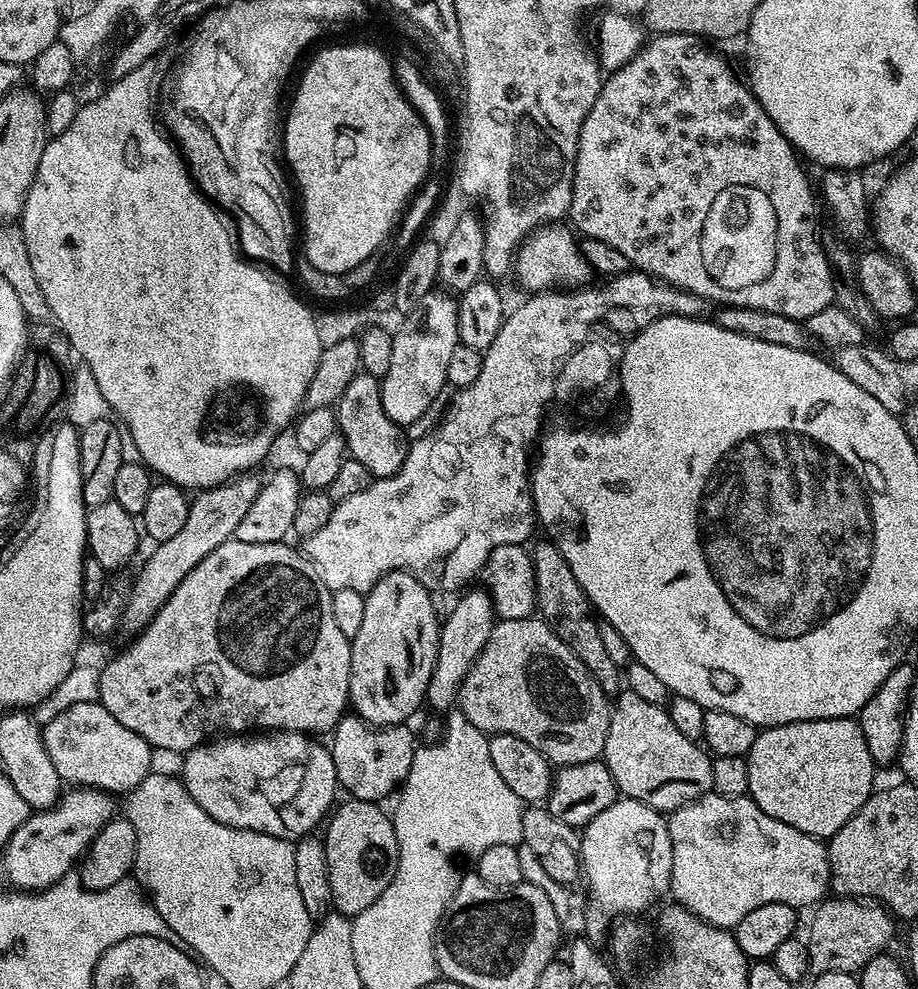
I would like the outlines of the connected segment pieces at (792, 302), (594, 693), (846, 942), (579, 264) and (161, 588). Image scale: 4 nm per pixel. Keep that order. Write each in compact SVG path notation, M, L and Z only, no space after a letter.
M681 32L653 35L644 47L634 54L634 58L630 58L630 62L615 69L609 75L612 77L609 80L607 77L601 83L598 98L594 98L594 106L590 106L590 114L586 114L582 122L582 134L578 138L578 154L574 162L571 223L581 237L598 238L598 242L606 242L614 246L614 250L626 254L628 263L633 269L646 272L666 284L673 284L684 292L698 294L713 305L733 304L754 310L770 310L770 314L786 314L786 318L806 322L810 314L818 314L818 310L826 310L826 306L834 303L832 271L824 247L820 244L821 233L816 232L818 200L817 197L816 200L812 197L813 185L812 188L808 185L808 176L803 168L805 165L796 149L780 133L778 126L774 126L766 110L753 96L751 87L743 79L740 81L736 77L735 70L707 46L709 47L701 37Z
M539 618L500 620L497 623L496 629L493 630L486 642L486 646L480 651L480 656L470 666L466 678L462 682L458 697L458 711L466 714L466 718L470 718L470 722L474 722L474 726L478 726L478 730L482 730L485 734L510 734L522 738L522 742L530 742L530 746L534 746L548 761L556 766L581 764L582 762L601 759L606 746L606 734L610 730L610 718L612 717L609 693L604 692L602 686L598 686L594 674L590 674L590 670L586 670L586 666L574 655L570 646L566 646L566 642L559 640L552 627Z
M828 898L815 909L812 929L806 935L811 971L859 973L870 958L881 955L892 936L894 917L887 908L864 898Z
M567 223L545 224L529 234L514 253L514 277L525 288L525 293L575 290L587 285L594 273L582 254L577 237Z
M241 474L235 480L227 480L225 484L197 491L191 497L182 530L178 530L174 538L159 541L153 547L156 549L149 554L148 561L141 566L140 573L128 592L124 608L122 604L122 628L132 632L131 634L143 632L145 626L158 614L158 610L162 610L182 578L186 578L186 574L190 574L190 570L194 570L194 566L198 566L198 562L202 562L202 558L206 558L210 550L218 550L222 542L235 537L238 522L242 522L242 517L246 510L250 510L254 498L258 498L261 483L261 477L256 477L256 474Z

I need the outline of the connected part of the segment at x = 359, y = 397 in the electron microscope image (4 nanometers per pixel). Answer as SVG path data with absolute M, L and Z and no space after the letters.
M361 370L350 380L345 393L334 405L336 427L344 438L349 457L361 462L377 479L400 471L408 445L401 425L391 420L383 408L380 387L379 377Z

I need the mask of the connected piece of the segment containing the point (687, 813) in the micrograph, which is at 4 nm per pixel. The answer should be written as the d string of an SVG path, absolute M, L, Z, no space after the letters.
M701 796L693 804L671 813L667 821L672 847L671 899L690 909L707 924L732 930L742 918L746 918L746 914L750 914L750 910L766 906L766 902L782 902L804 910L807 904L819 905L829 895L832 871L825 841L770 818L770 814L766 814L751 798Z

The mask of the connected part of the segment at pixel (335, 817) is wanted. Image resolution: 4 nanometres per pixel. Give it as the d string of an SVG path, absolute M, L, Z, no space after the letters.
M351 798L345 801L340 809L337 807L331 813L322 839L332 891L331 903L335 911L351 918L366 910L366 906L370 906L370 902L377 900L382 890L390 886L398 866L398 842L389 813L383 812L379 803Z

